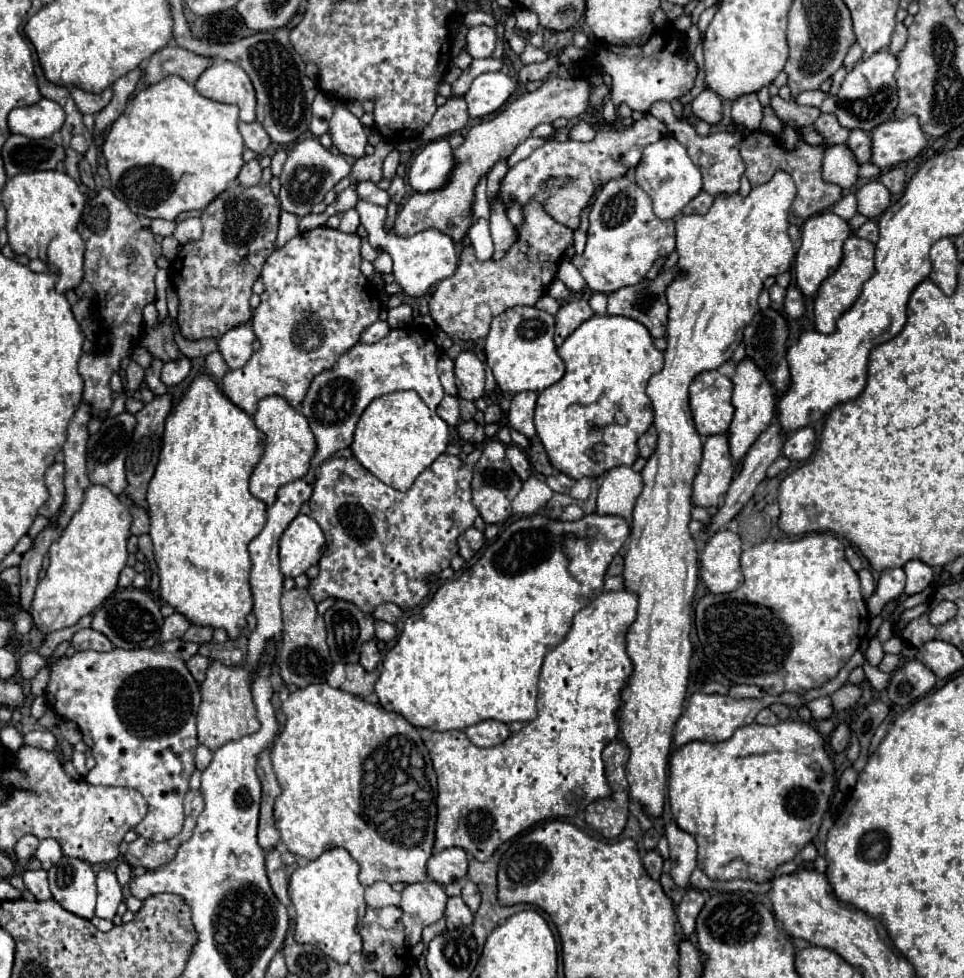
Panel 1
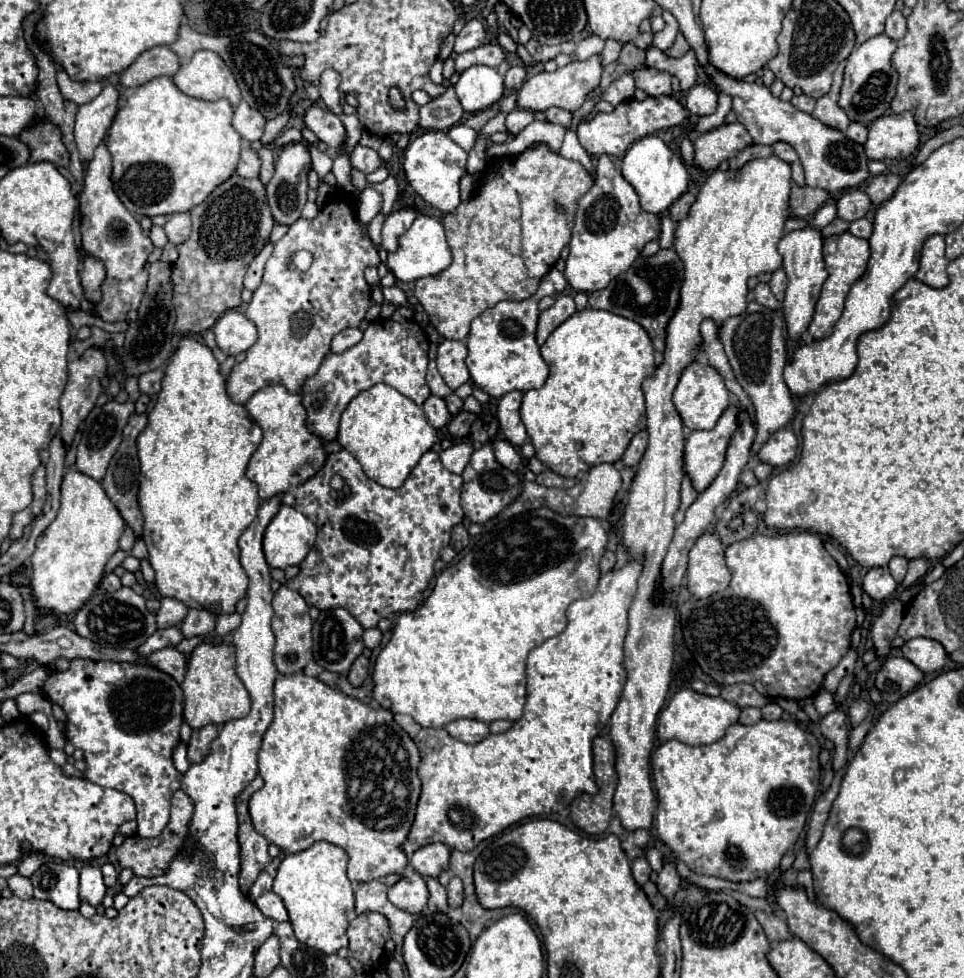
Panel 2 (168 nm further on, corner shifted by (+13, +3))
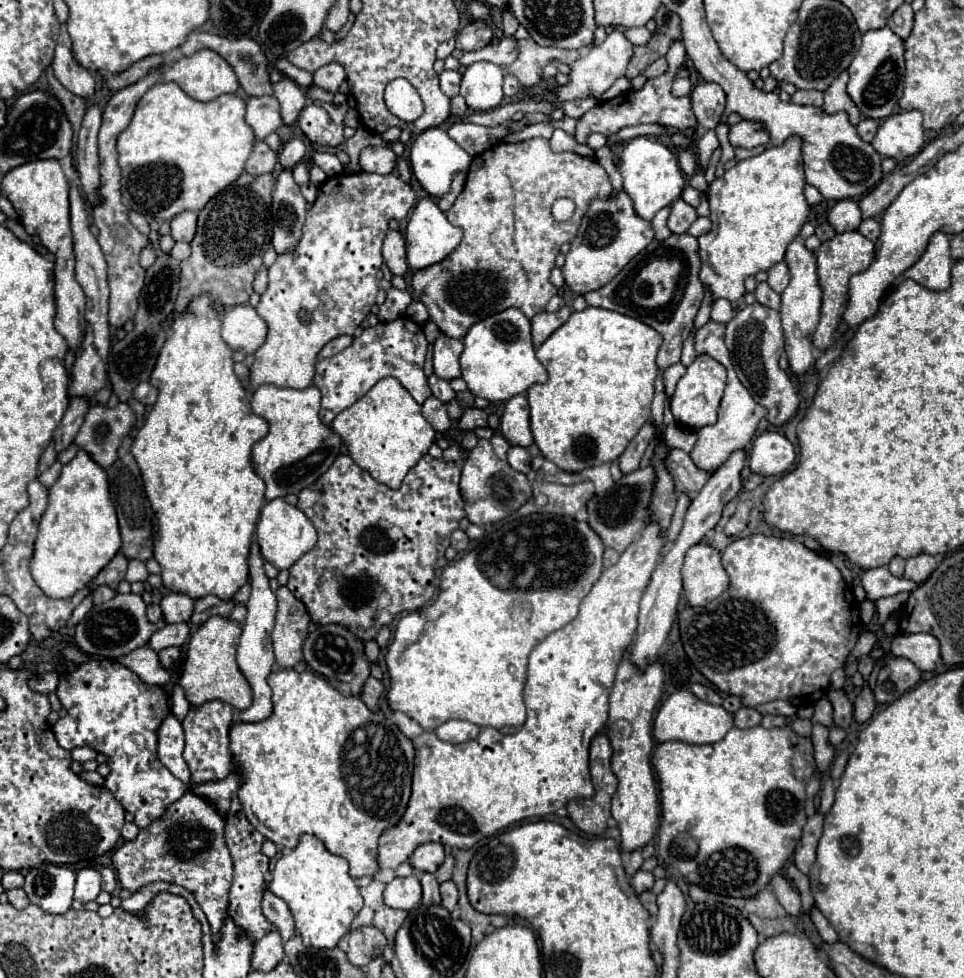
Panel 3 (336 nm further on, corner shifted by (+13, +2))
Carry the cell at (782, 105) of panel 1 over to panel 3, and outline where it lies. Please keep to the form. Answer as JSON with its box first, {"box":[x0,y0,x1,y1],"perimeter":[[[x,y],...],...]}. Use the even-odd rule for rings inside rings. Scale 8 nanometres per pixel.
{"box":[790,91,824,107],"perimeter":[[[796,91],[790,99],[790,103],[794,105],[814,105],[814,107],[820,107],[822,101],[824,101],[822,91]]]}

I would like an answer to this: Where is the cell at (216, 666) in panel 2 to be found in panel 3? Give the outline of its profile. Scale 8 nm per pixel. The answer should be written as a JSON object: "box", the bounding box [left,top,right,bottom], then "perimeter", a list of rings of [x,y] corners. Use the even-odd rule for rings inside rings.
{"box":[180,617,252,711],"perimeter":[[[210,617],[210,621],[202,623],[196,633],[190,637],[184,671],[180,677],[180,685],[186,691],[186,697],[190,705],[202,705],[212,699],[220,699],[236,707],[238,711],[244,711],[252,705],[252,689],[246,677],[242,675],[238,663],[236,663],[236,649],[238,639],[242,633],[242,625],[234,619],[226,617]]]}

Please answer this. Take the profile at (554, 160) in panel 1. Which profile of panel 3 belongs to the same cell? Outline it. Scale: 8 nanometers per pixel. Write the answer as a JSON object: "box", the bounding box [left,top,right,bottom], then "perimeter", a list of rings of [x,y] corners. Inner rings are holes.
{"box":[576,41,696,143],"perimeter":[[[674,41],[674,45],[670,47],[670,51],[666,53],[666,59],[668,59],[668,71],[660,77],[654,77],[654,79],[648,79],[644,83],[642,89],[630,89],[610,101],[602,101],[600,105],[592,107],[588,113],[584,113],[584,117],[578,119],[578,125],[576,125],[576,141],[580,143],[586,143],[588,135],[590,133],[602,133],[602,135],[612,135],[616,131],[620,131],[622,127],[628,127],[628,125],[640,125],[640,123],[662,123],[662,125],[668,125],[668,127],[674,127],[678,131],[688,131],[688,129],[694,129],[696,127],[696,117],[692,113],[692,107],[690,107],[690,97],[674,97],[672,95],[672,81],[676,77],[676,73],[680,71],[684,59],[686,59],[686,51],[684,51],[684,45],[680,41]]]}

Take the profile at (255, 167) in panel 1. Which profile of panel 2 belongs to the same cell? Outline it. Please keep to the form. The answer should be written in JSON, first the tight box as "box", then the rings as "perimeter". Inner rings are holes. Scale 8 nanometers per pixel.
{"box":[236,144,260,178],"perimeter":[[[244,144],[240,152],[240,162],[236,166],[236,174],[242,178],[256,178],[258,172],[260,172],[260,158],[248,144]]]}

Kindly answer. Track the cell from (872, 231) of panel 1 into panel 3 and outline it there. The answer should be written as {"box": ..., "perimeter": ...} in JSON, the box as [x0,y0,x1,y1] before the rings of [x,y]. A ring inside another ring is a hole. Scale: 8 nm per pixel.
{"box":[858,219,880,241],"perimeter":[[[864,219],[862,225],[858,227],[858,231],[868,237],[870,241],[876,241],[880,237],[880,223],[876,219]]]}

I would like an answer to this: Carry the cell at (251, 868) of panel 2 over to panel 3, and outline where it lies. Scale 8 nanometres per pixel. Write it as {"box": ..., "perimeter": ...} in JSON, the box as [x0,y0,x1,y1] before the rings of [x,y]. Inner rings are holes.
{"box":[226,797,268,941],"perimeter":[[[232,797],[232,805],[230,811],[226,815],[226,845],[230,849],[230,855],[234,859],[234,881],[230,887],[230,907],[228,907],[228,915],[234,921],[236,927],[240,927],[244,931],[244,935],[248,935],[252,941],[262,939],[268,933],[268,919],[262,913],[262,895],[264,895],[264,885],[266,885],[266,871],[268,871],[268,857],[262,855],[260,847],[264,843],[264,837],[260,831],[256,831],[252,827],[252,823],[246,819],[246,815],[242,813],[242,805],[238,801],[238,797]]]}

